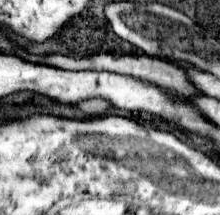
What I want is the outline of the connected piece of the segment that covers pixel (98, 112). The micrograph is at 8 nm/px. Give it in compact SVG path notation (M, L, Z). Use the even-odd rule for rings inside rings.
M89 98L89 100L83 100L83 102L75 102L71 106L75 106L85 116L105 116L107 110L111 110L111 102L101 100L101 98Z

